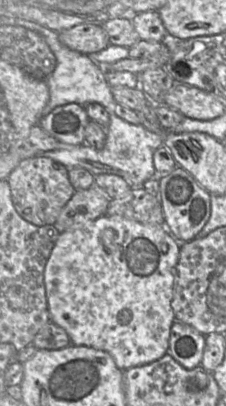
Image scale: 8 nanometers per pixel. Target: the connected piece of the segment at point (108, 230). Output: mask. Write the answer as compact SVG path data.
M103 215L60 232L44 270L50 321L63 328L71 344L106 351L122 371L152 363L168 352L175 315L171 307L181 243L165 226Z

